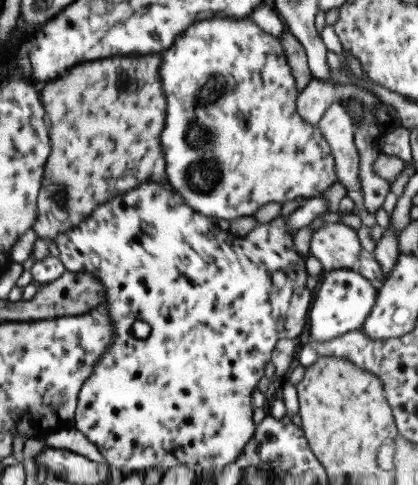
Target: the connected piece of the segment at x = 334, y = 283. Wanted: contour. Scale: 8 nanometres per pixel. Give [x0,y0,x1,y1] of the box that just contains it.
[306,269,376,342]

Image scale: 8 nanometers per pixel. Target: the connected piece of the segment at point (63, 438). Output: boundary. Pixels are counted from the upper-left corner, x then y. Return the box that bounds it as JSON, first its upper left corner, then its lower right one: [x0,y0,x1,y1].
[44,428,109,466]

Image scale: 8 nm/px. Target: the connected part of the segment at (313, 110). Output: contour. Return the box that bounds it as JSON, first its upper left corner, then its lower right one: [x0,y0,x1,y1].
[295,79,378,125]

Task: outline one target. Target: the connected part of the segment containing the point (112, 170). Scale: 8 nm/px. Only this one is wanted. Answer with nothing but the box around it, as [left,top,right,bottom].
[31,53,166,241]

